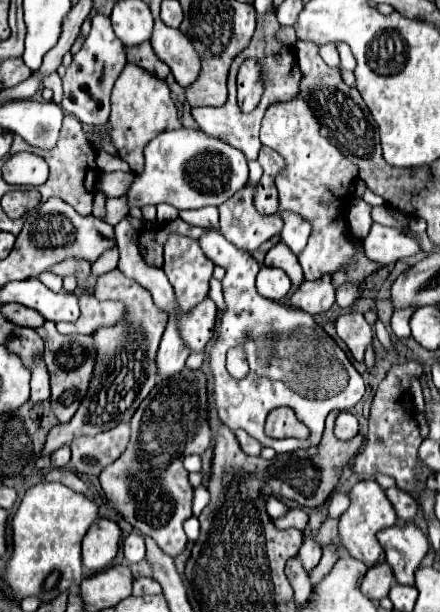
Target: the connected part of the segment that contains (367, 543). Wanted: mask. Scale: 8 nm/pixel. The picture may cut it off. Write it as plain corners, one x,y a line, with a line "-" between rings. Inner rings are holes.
372,479
360,481
350,491
350,507
340,515
340,541
354,559
360,559
368,567
372,567
380,561
380,557
384,553
376,539
376,533
380,529
396,525
396,521
398,521
396,511
392,507
392,503
386,499
386,493
380,489
380,485

